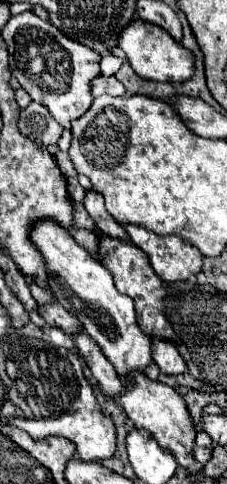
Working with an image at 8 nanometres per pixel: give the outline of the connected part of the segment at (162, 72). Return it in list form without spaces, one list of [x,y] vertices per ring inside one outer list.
[[[133,20],[119,36],[119,48],[127,54],[127,60],[131,68],[141,76],[141,78],[151,78],[153,82],[175,82],[183,84],[193,78],[195,74],[195,56],[191,50],[175,42],[163,28],[143,22],[143,20]]]

